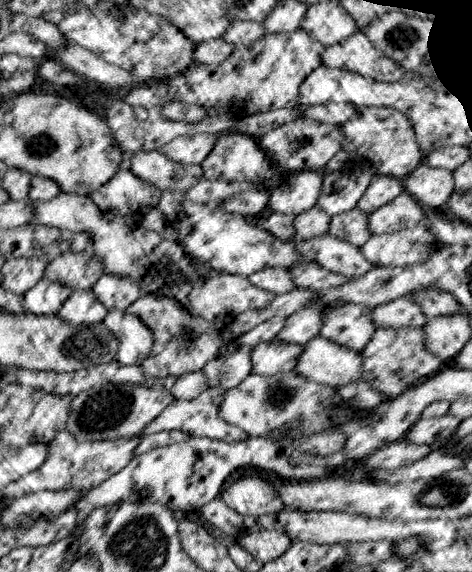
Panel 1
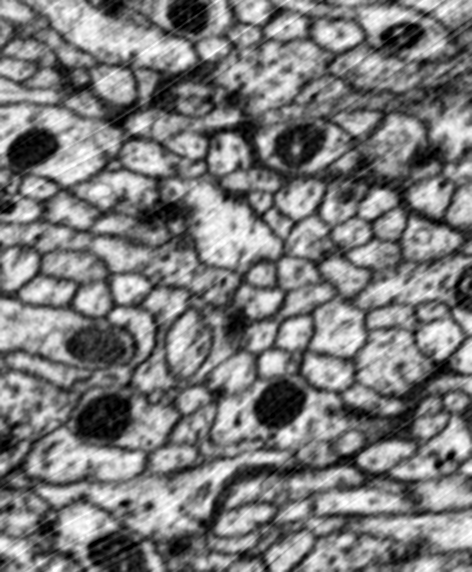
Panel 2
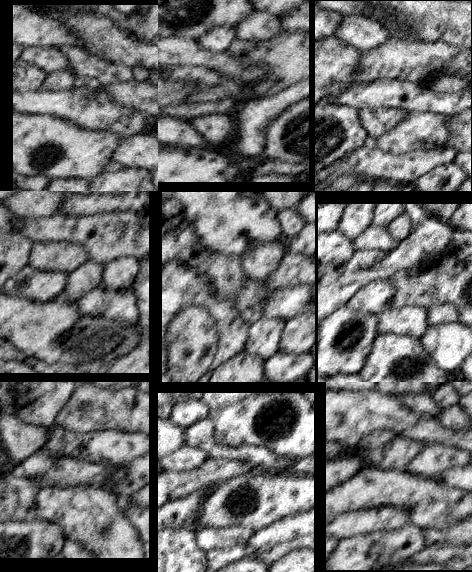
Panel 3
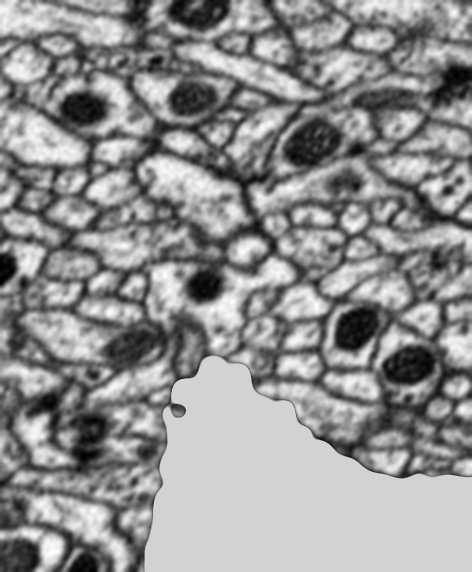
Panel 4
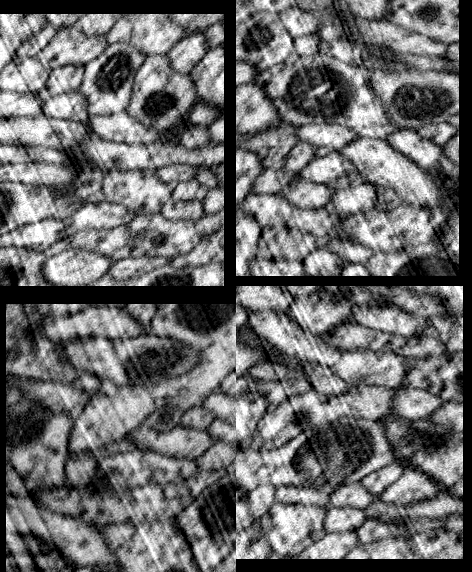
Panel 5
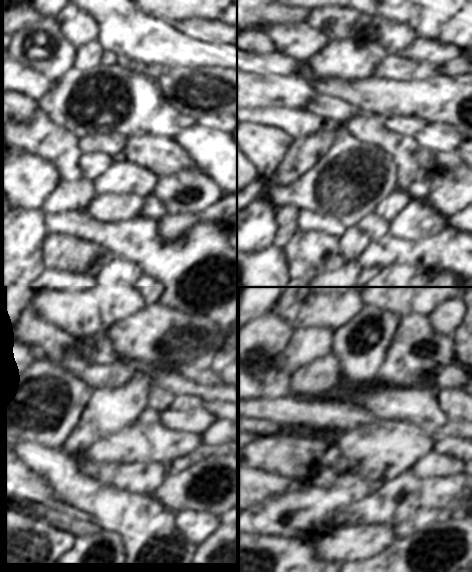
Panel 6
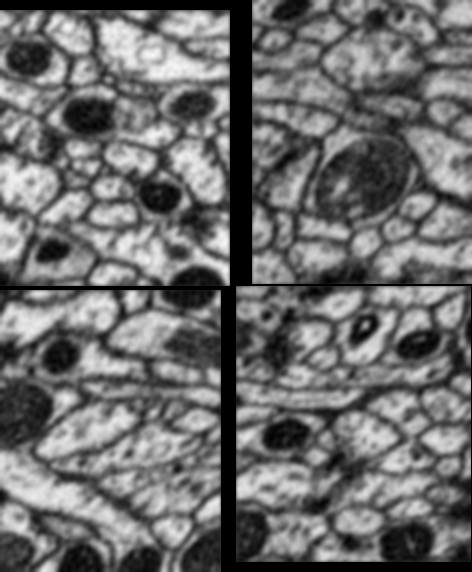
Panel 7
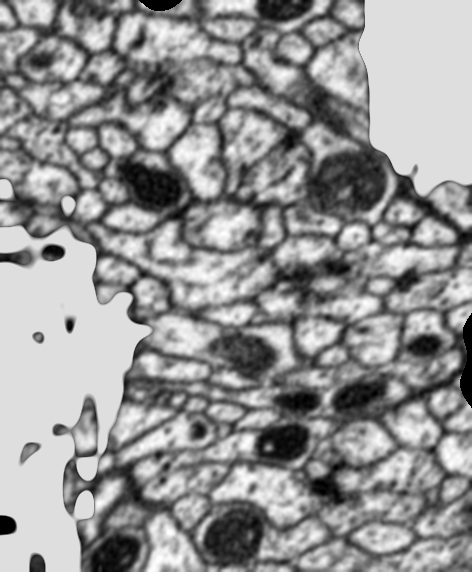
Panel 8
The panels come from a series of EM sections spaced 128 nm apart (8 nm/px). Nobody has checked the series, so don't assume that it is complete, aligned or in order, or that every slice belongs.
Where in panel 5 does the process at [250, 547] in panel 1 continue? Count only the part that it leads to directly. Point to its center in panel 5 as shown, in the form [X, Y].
[76, 266]

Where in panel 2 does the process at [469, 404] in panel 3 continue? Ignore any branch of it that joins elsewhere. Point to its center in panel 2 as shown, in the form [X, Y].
[440, 456]

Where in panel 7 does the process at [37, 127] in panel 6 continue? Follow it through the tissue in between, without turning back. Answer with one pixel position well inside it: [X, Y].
[24, 134]

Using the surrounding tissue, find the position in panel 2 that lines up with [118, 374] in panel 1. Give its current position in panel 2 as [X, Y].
[128, 378]

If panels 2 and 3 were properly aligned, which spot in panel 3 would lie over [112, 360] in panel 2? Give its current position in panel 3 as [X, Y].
[93, 355]

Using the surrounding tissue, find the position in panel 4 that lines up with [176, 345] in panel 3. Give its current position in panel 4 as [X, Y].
[171, 342]

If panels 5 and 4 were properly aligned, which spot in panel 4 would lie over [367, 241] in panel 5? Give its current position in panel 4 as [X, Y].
[148, 252]

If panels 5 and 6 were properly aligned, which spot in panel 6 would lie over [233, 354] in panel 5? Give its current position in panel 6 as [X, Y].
[229, 333]

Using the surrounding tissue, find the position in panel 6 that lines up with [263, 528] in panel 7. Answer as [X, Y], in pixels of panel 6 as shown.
[270, 557]

